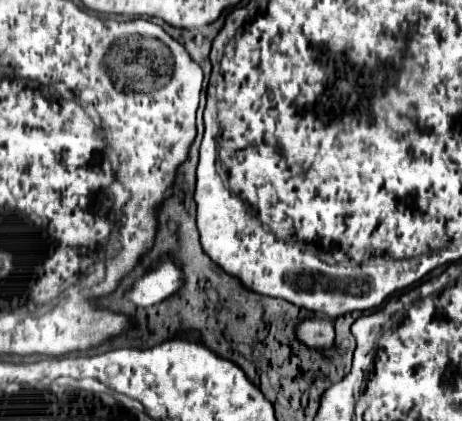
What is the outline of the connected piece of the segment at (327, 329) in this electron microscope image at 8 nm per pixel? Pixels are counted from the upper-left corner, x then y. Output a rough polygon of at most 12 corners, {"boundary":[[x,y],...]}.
{"boundary":[[306,319],[296,335],[308,347],[332,347],[334,323]]}

